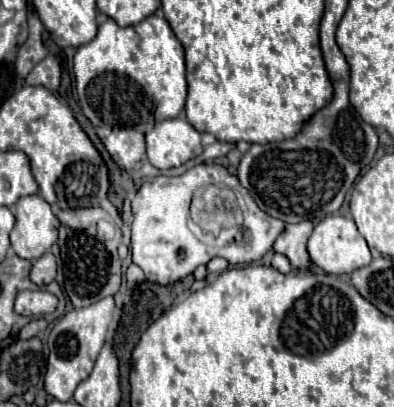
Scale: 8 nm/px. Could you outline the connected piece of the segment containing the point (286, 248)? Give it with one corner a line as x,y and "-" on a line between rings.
303,220
299,224
285,224
281,236
275,240
273,250
285,254
293,268
309,270
313,268
313,260
307,252
307,238
311,236
311,232
313,224
309,220

